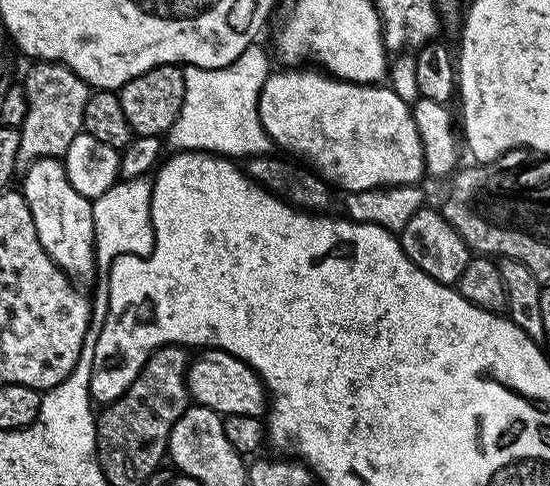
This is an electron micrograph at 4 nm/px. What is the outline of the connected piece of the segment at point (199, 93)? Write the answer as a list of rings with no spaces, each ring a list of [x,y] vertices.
[[[254,42],[250,48],[243,50],[233,64],[222,68],[185,68],[185,93],[183,94],[183,110],[179,110],[179,118],[167,133],[170,149],[173,152],[211,152],[226,158],[252,158],[263,156],[270,151],[271,141],[263,122],[259,118],[259,98],[265,80],[271,74],[269,56]]]

